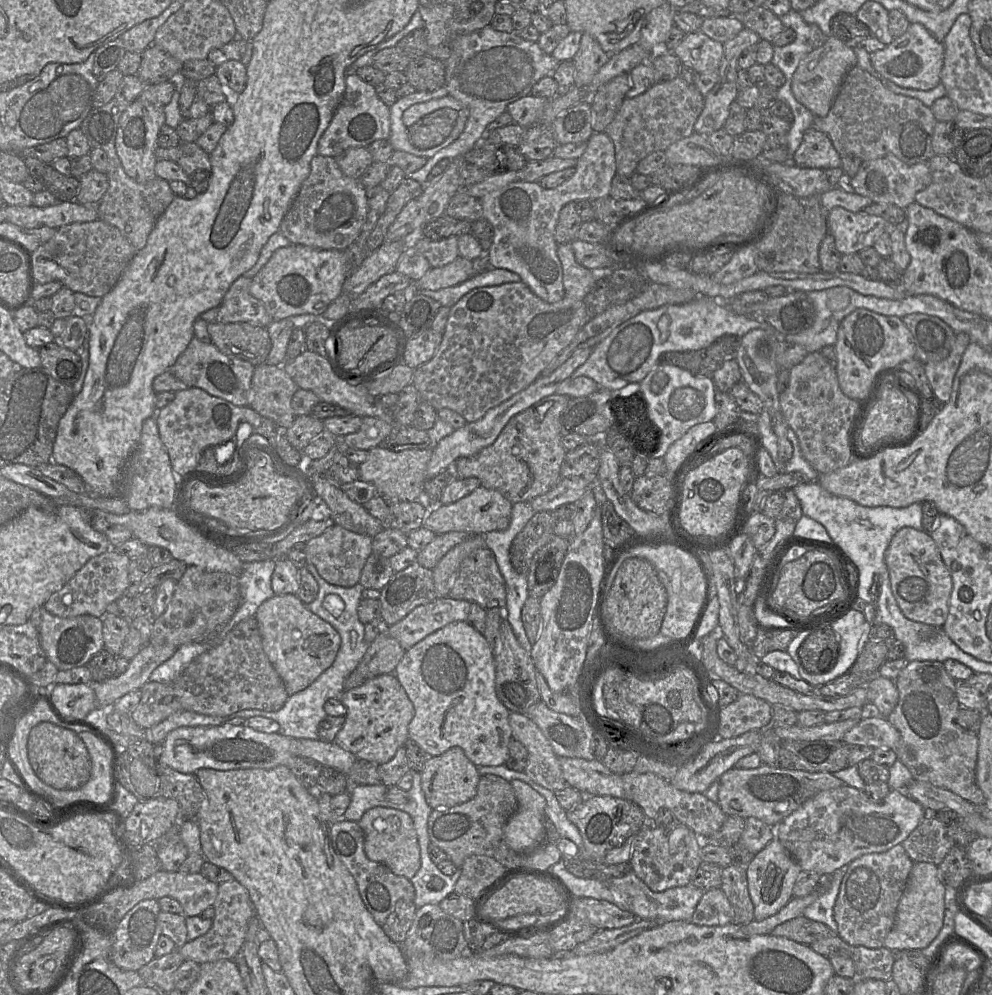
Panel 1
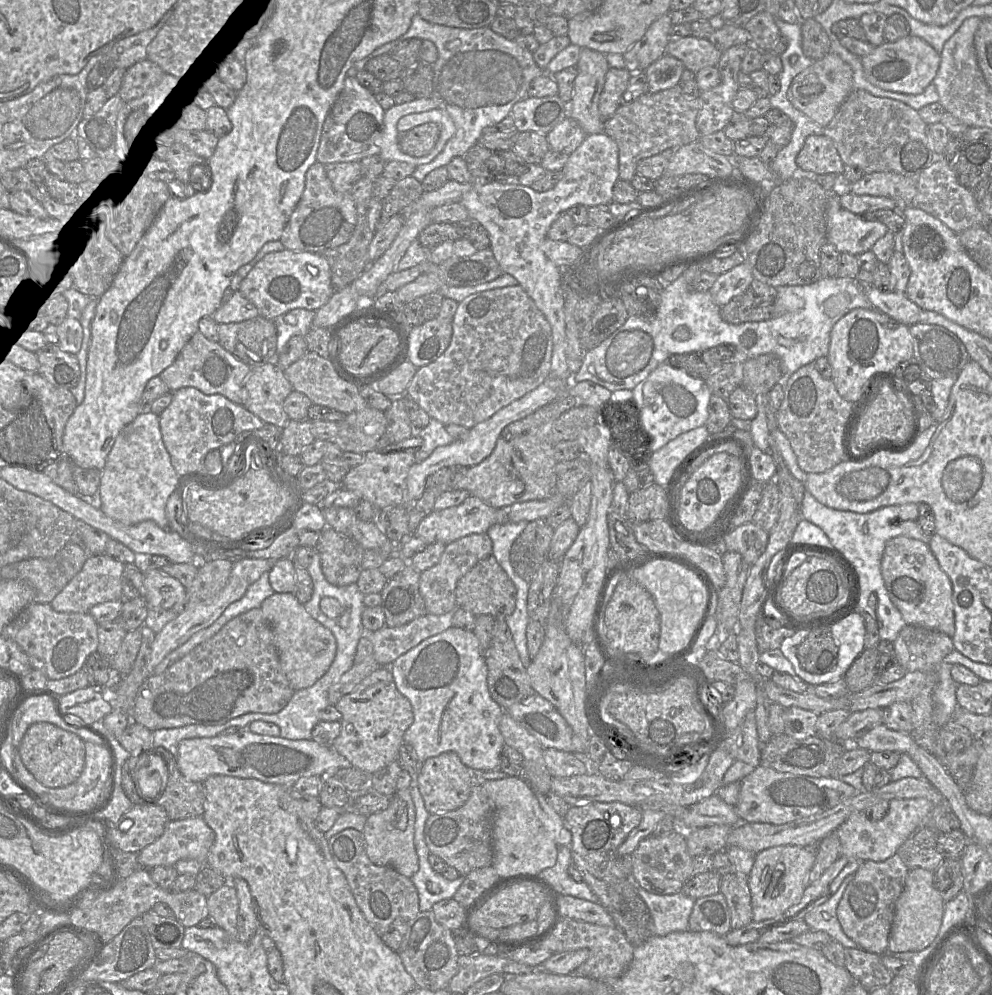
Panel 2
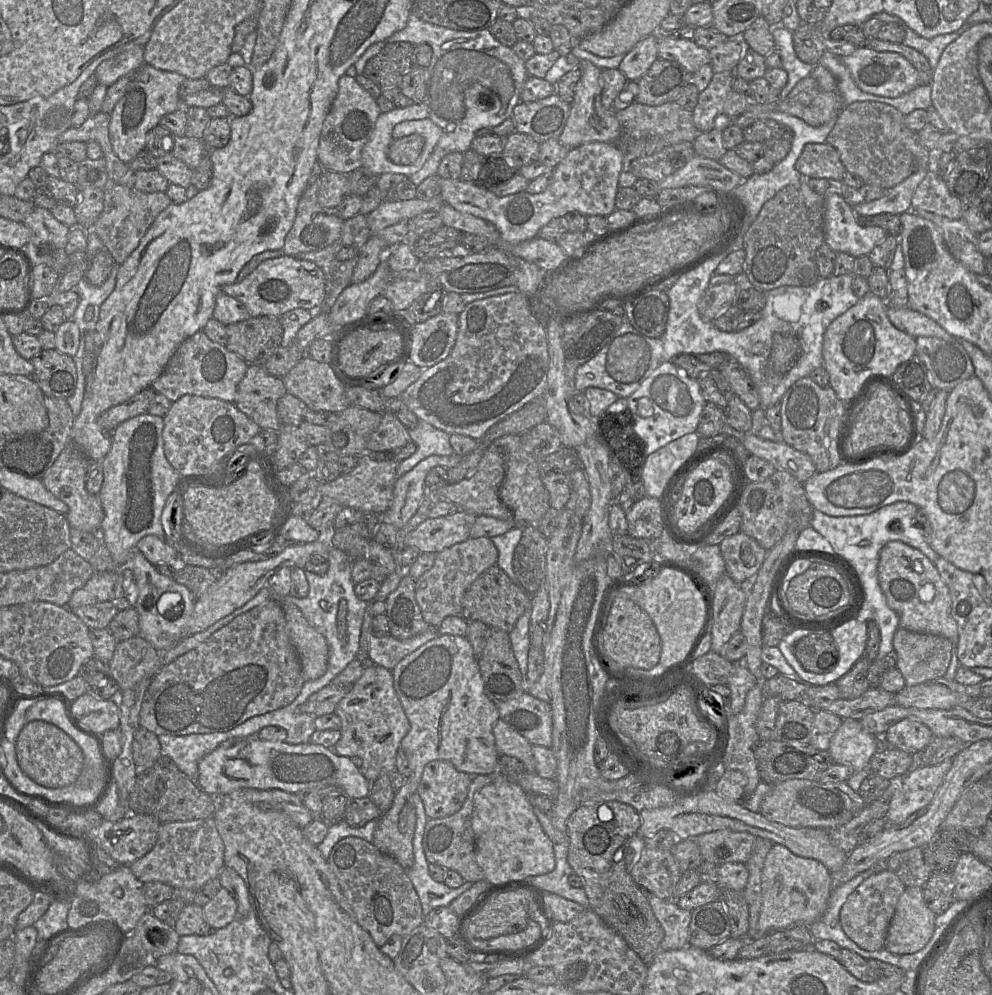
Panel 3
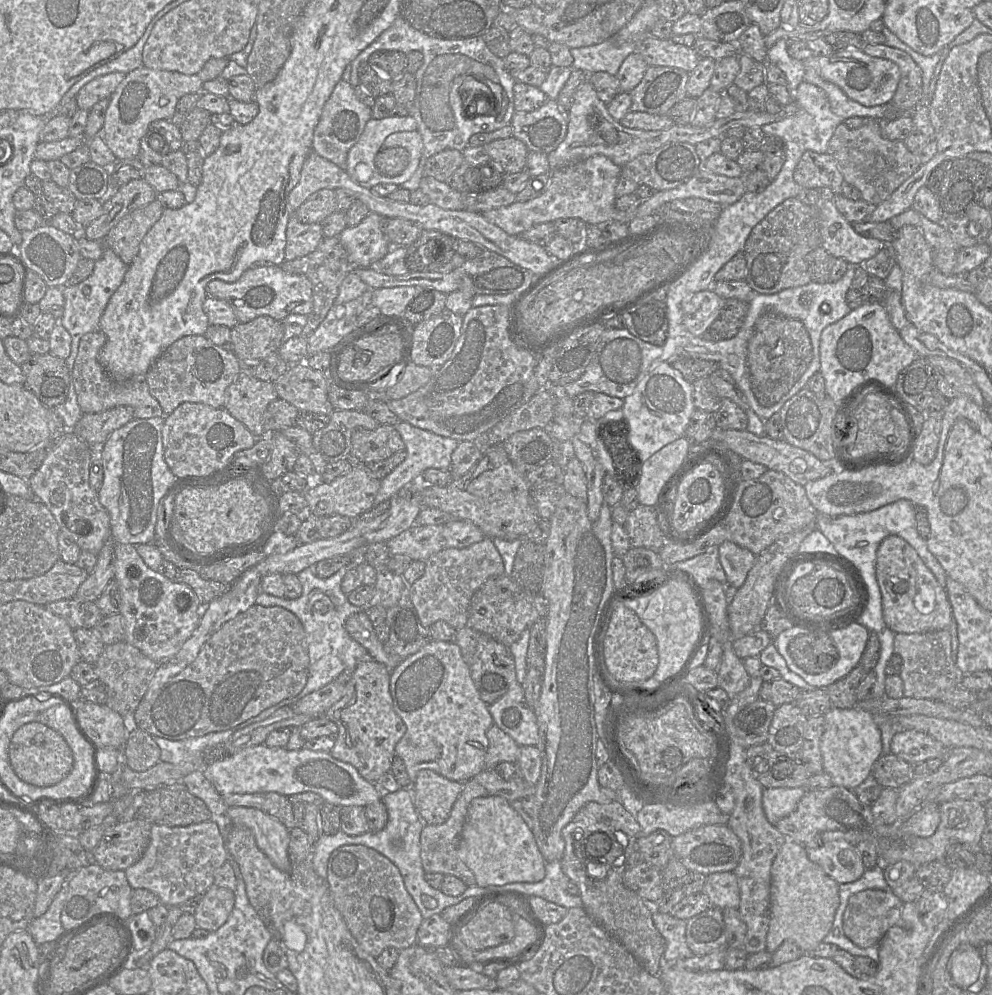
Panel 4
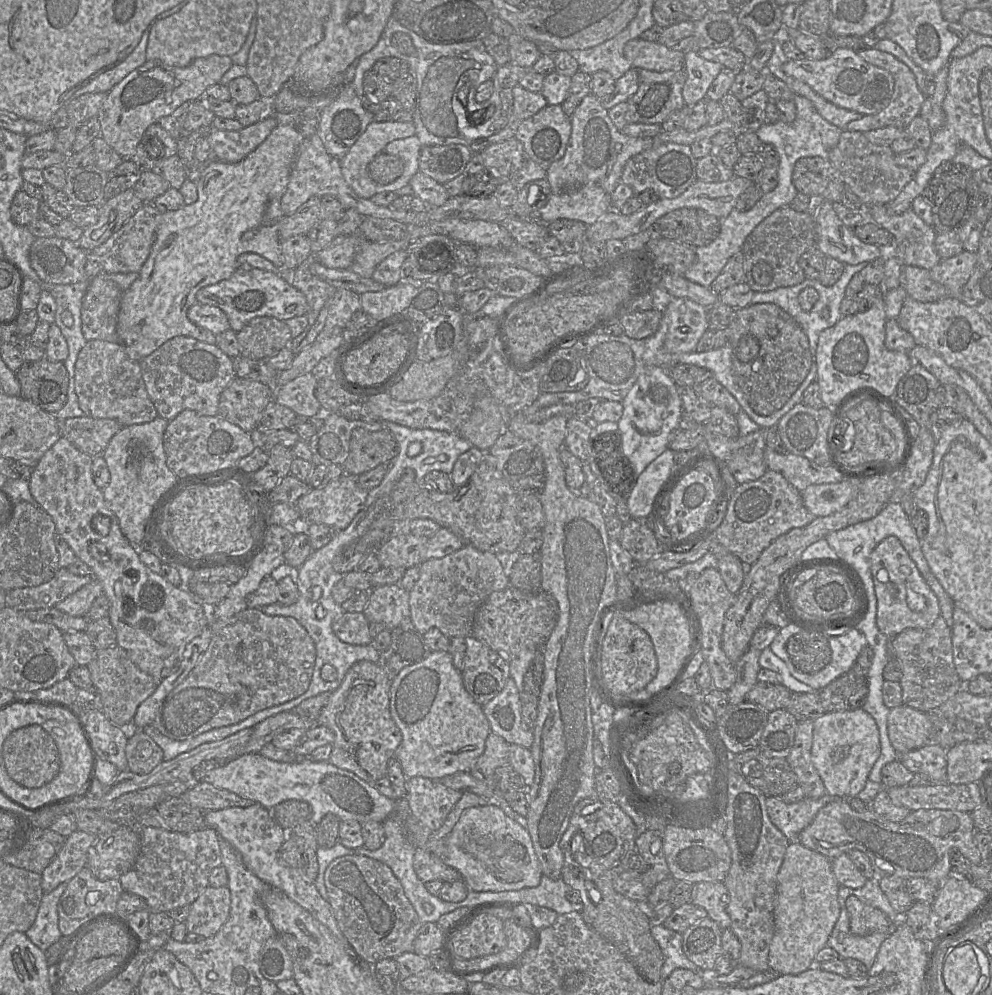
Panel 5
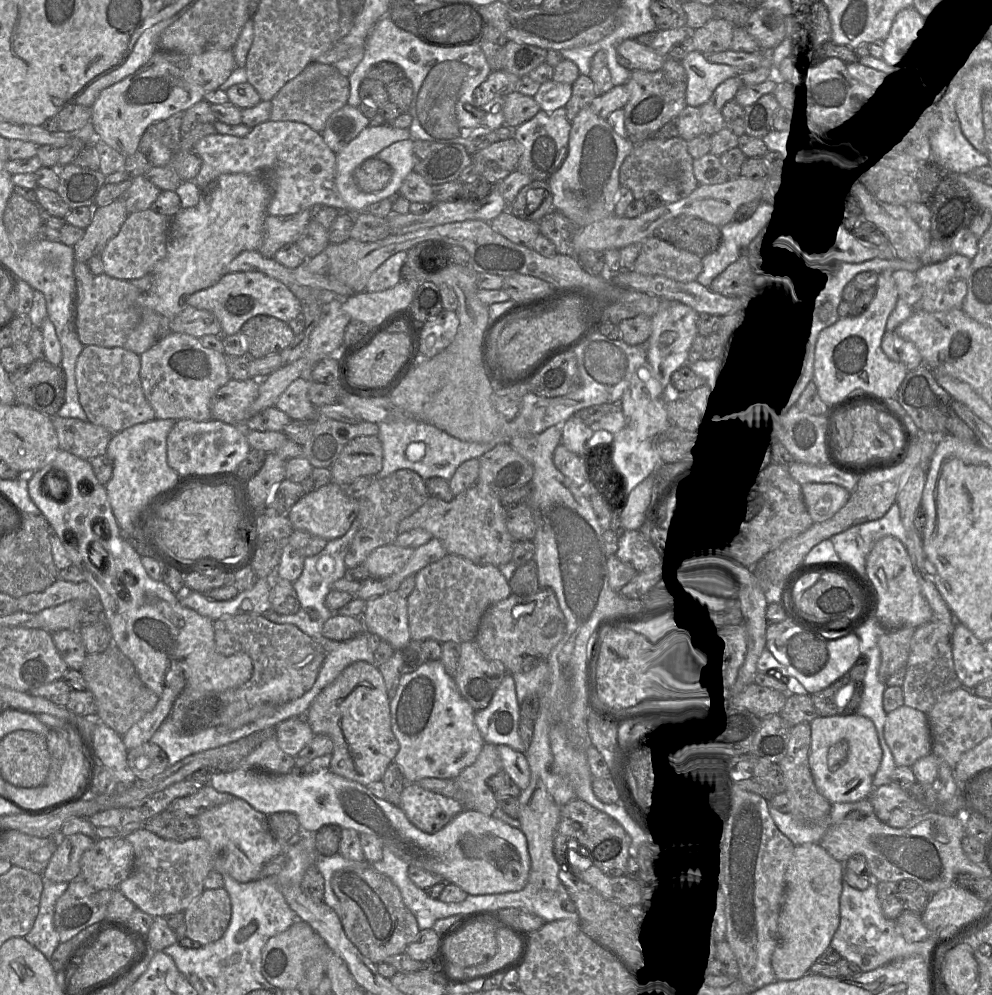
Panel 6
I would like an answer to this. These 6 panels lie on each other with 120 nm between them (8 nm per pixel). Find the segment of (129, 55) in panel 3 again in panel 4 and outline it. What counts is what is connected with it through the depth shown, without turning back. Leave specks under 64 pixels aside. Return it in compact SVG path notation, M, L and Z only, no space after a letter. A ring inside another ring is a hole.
M113 72L94 78L88 82L75 96L79 109L90 110L104 98L109 98L126 74Z

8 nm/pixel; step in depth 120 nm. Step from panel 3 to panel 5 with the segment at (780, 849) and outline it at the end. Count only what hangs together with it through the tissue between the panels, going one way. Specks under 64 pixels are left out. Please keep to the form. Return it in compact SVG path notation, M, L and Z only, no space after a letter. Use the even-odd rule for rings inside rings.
M790 841L777 874L774 935L768 954L769 970L796 975L815 963L816 954L826 946L839 918L838 887L829 858L799 841Z

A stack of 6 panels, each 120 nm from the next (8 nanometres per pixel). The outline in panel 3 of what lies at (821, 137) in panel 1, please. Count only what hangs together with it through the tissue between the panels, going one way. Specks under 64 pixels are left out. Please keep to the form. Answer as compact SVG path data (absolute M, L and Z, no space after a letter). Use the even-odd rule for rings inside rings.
M827 142L807 143L795 163L795 169L805 179L842 181L846 173L838 151Z

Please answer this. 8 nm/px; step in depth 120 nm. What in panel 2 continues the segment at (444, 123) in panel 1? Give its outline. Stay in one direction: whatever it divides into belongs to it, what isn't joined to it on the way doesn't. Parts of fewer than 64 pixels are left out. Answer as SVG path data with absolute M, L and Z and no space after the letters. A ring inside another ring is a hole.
M429 122L399 133L399 147L409 156L422 157L430 153L440 136L439 126Z

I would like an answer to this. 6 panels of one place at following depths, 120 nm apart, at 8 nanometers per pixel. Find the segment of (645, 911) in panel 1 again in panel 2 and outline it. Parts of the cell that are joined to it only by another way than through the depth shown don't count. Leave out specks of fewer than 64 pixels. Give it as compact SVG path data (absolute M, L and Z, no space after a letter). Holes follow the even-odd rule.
M633 876L627 880L637 889L649 908L652 919L652 935L664 936L671 932L689 930L689 918L695 899L683 892L658 895L645 890Z

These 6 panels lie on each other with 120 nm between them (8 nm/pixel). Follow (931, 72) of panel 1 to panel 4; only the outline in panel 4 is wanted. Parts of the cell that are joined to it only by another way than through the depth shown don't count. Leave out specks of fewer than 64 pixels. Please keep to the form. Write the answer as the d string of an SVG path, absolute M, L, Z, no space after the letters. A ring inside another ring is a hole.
M857 48L836 50L830 56L811 56L803 63L805 69L813 68L820 77L837 85L851 100L867 107L889 103L900 79L899 68L894 62L869 56Z

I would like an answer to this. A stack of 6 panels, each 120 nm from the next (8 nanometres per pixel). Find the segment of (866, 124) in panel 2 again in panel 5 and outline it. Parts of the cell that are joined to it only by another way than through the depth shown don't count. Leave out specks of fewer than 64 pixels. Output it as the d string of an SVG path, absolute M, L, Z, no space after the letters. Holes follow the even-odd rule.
M847 129L842 130L837 145L828 155L828 160L863 205L886 205L899 195L915 173L896 163L895 153L890 146L873 144L864 133Z

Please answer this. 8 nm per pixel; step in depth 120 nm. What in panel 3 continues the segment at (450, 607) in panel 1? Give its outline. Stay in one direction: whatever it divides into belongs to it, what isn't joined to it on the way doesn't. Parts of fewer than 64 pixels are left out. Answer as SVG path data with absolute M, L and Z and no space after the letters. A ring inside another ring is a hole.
M430 626L422 634L405 640L398 640L390 634L382 637L371 634L368 651L369 663L392 671L404 657L439 635L438 628L434 626Z

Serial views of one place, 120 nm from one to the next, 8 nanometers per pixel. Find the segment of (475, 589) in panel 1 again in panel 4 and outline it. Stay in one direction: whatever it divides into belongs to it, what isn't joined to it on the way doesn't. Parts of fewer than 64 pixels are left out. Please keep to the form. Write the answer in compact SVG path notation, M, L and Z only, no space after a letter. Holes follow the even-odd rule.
M496 576L486 580L473 595L466 626L492 637L510 647L521 633L548 614L548 601L540 593L526 592L510 576Z

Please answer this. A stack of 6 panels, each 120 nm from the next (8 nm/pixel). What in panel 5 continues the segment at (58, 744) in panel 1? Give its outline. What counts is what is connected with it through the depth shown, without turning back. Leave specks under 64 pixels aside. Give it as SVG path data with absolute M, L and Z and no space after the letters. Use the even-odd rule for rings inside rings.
M28 725L11 732L2 748L4 765L9 776L27 788L37 788L50 782L59 772L59 752L53 738L41 725Z

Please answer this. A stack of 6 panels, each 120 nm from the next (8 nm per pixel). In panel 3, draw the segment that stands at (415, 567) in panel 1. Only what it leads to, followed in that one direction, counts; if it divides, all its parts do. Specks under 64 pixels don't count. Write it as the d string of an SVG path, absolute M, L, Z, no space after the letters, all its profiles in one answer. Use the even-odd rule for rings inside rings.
M404 574L398 587L385 600L390 635L405 640L424 633L430 625L423 619L415 598L415 580Z

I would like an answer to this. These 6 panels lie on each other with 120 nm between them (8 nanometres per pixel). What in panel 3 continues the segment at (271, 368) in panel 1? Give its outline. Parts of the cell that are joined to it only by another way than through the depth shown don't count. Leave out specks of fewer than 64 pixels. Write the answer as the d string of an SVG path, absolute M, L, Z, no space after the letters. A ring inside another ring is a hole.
M249 365L244 377L238 383L234 404L261 429L278 431L282 424L277 415L277 402L286 393L282 377L271 375L262 365Z

